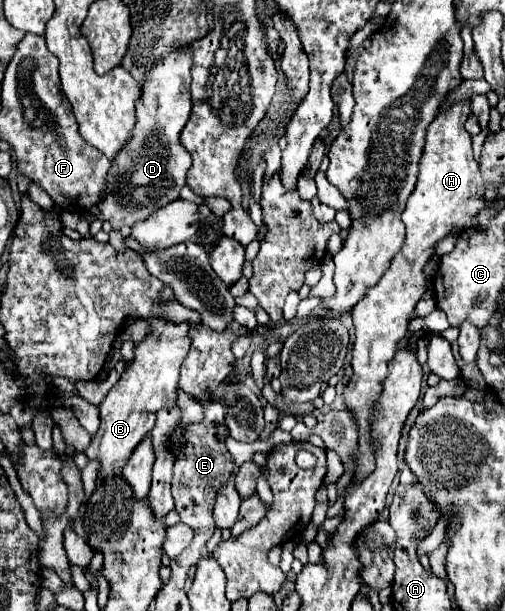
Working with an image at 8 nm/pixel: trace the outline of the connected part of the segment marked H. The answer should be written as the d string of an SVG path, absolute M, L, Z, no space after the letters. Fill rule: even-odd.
M460 101L460 103L454 103L446 113L438 113L436 119L430 123L430 129L426 133L426 149L424 149L424 155L422 155L422 161L420 161L418 183L416 183L416 187L414 187L414 191L412 191L412 195L406 203L406 209L402 211L402 223L406 225L404 245L392 257L390 267L378 279L378 283L374 287L370 287L366 297L362 301L358 301L358 305L354 305L354 309L352 309L352 319L354 319L354 327L356 327L356 341L352 345L352 369L354 369L354 373L348 381L348 385L344 387L344 405L352 413L352 419L358 427L358 449L352 455L352 463L354 463L352 485L362 483L374 471L376 443L372 439L372 417L374 417L374 409L378 405L378 397L382 395L384 379L388 377L388 361L394 359L400 339L404 339L408 335L408 323L414 315L414 309L416 309L418 301L430 289L430 277L424 273L424 267L430 263L436 243L440 239L448 237L454 227L470 229L472 227L472 217L486 203L484 201L482 173L480 173L480 167L478 167L478 163L474 161L474 155L472 155L470 135L464 129L464 121L466 121L468 113L470 113L468 101Z

